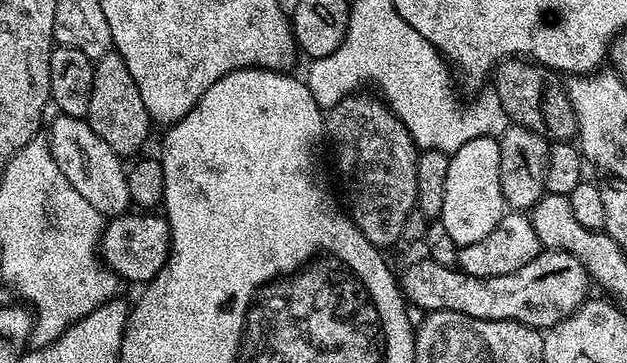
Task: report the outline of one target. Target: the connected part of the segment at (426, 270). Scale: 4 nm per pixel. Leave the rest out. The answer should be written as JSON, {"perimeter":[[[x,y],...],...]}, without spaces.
{"perimeter":[[[541,250],[533,260],[526,262],[526,266],[522,266],[522,270],[490,278],[478,278],[461,272],[459,267],[447,268],[435,264],[431,258],[423,259],[410,265],[404,276],[402,272],[398,283],[405,301],[413,309],[421,308],[424,314],[450,310],[470,318],[513,320],[537,330],[549,330],[555,329],[570,314],[580,309],[589,295],[588,272],[582,262],[578,262],[578,258],[569,252]]]}

